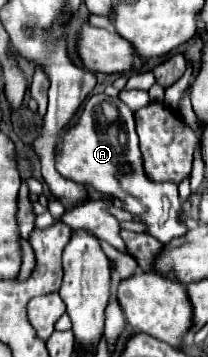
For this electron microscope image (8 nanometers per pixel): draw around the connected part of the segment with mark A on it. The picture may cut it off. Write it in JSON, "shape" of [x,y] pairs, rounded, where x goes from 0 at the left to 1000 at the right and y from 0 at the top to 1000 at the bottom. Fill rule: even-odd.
{"shape":[[[471,261],[404,283],[385,333],[308,367],[269,406],[260,457],[298,496],[423,518],[500,552],[587,563],[587,585],[673,613],[702,630],[702,653],[769,681],[808,681],[904,647],[865,613],[875,569],[846,513],[750,513],[702,496],[663,378],[644,367],[644,317],[567,272]]]}

